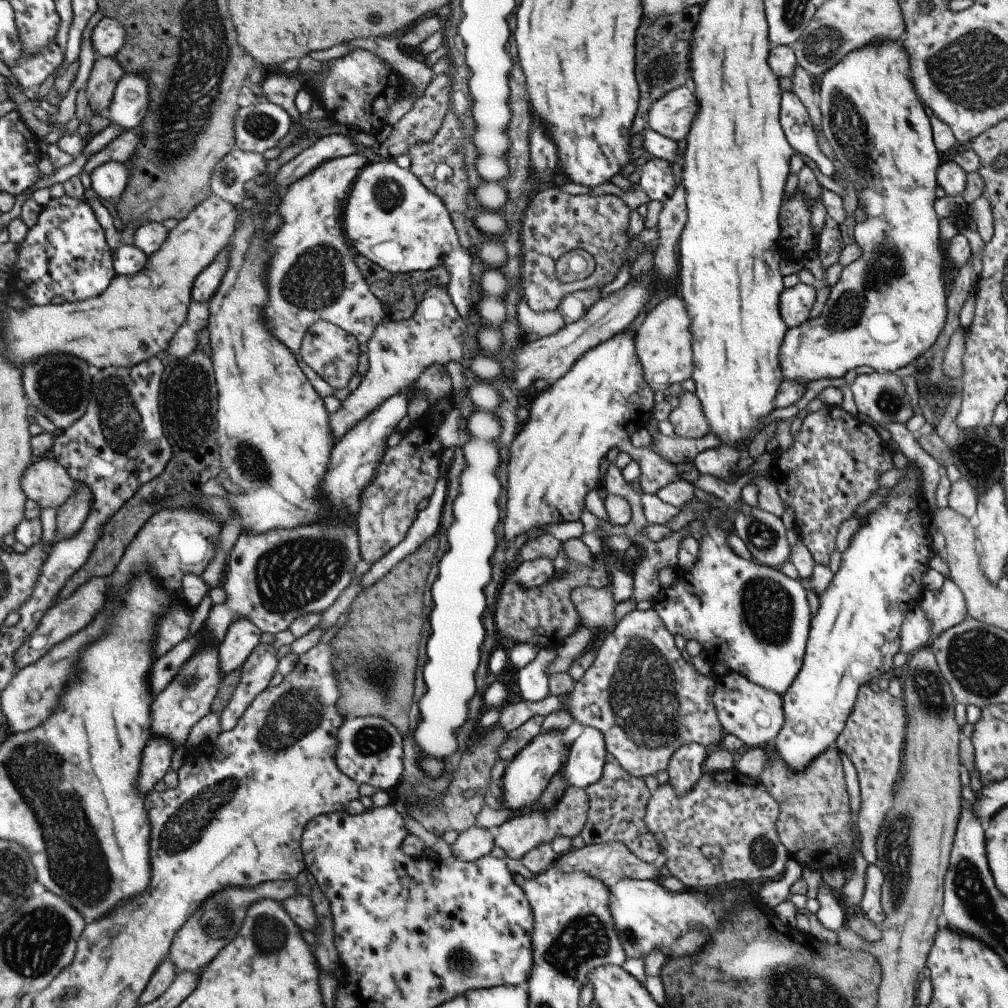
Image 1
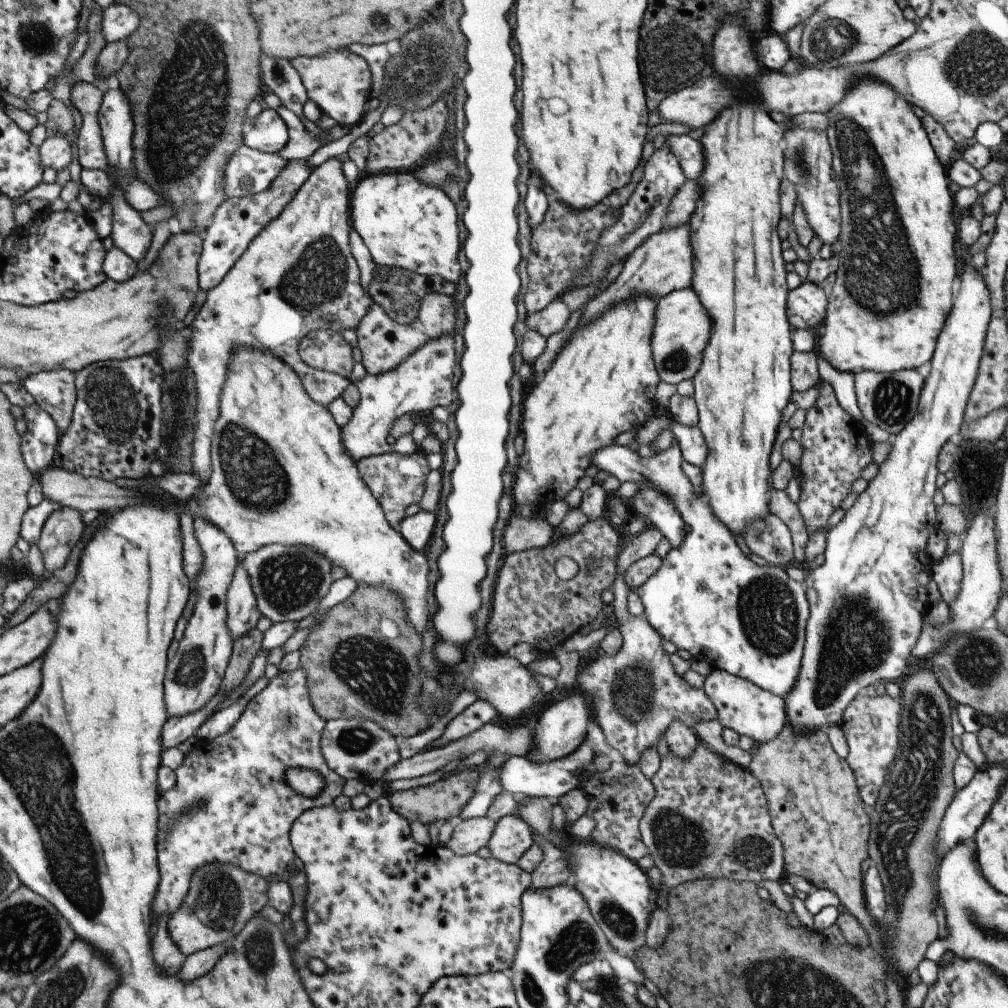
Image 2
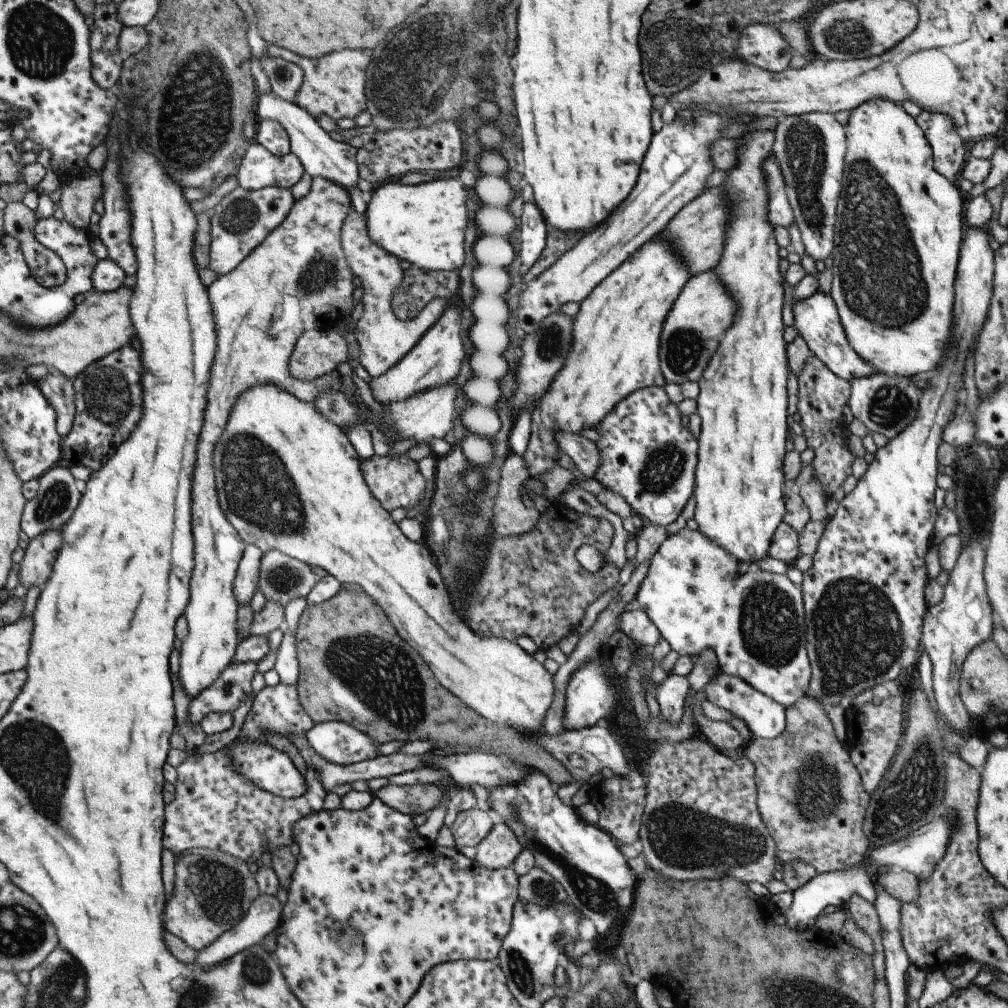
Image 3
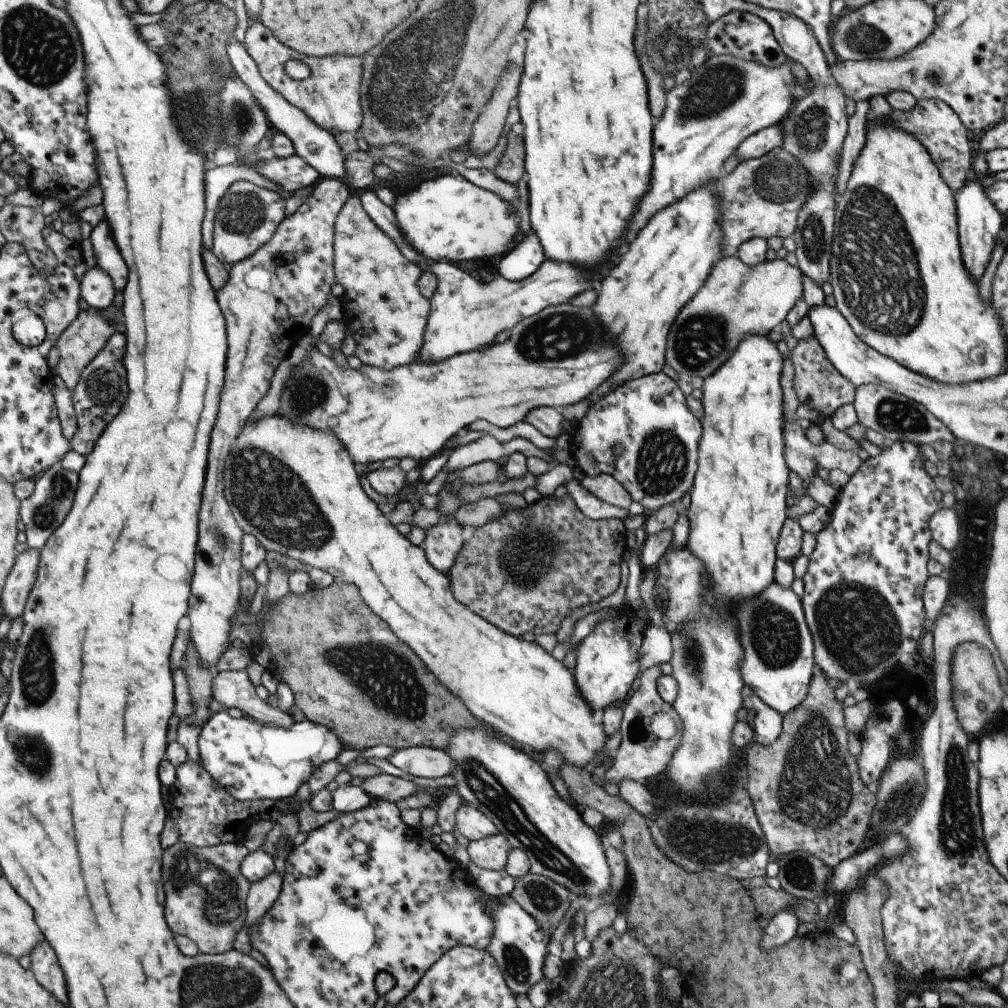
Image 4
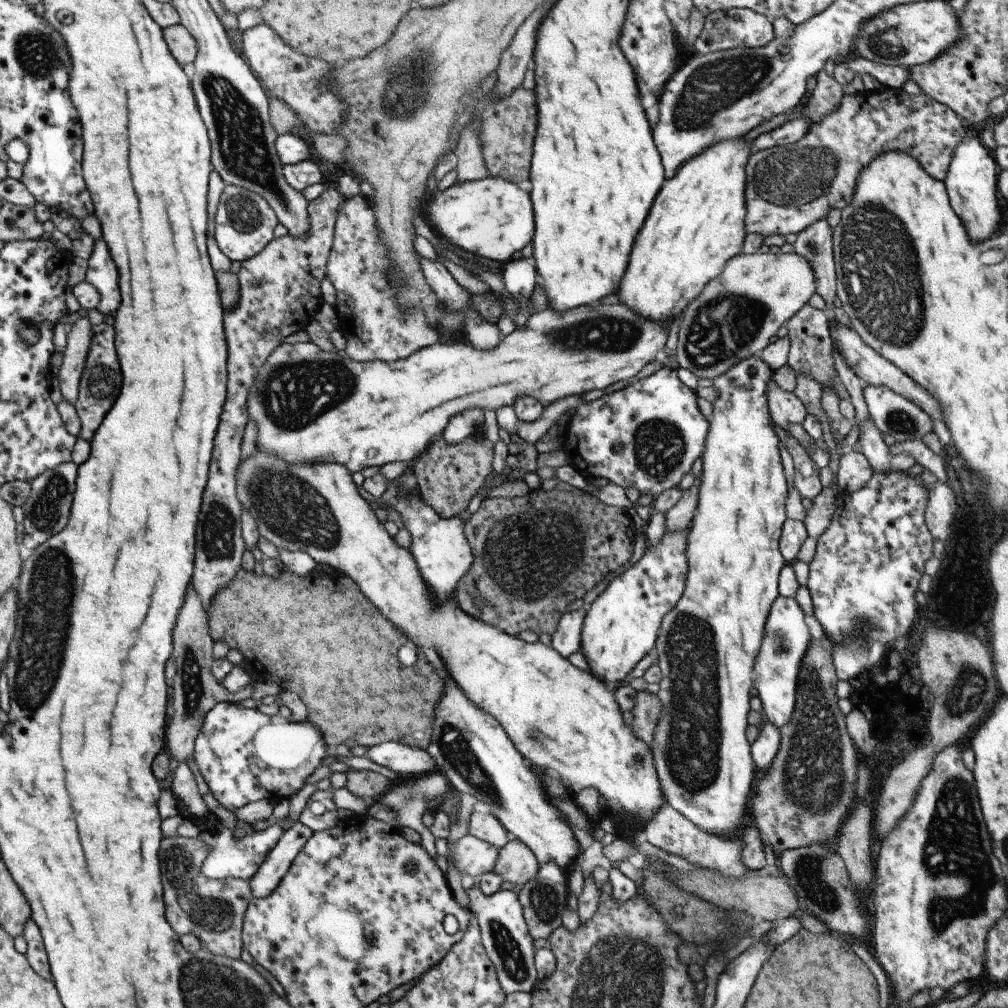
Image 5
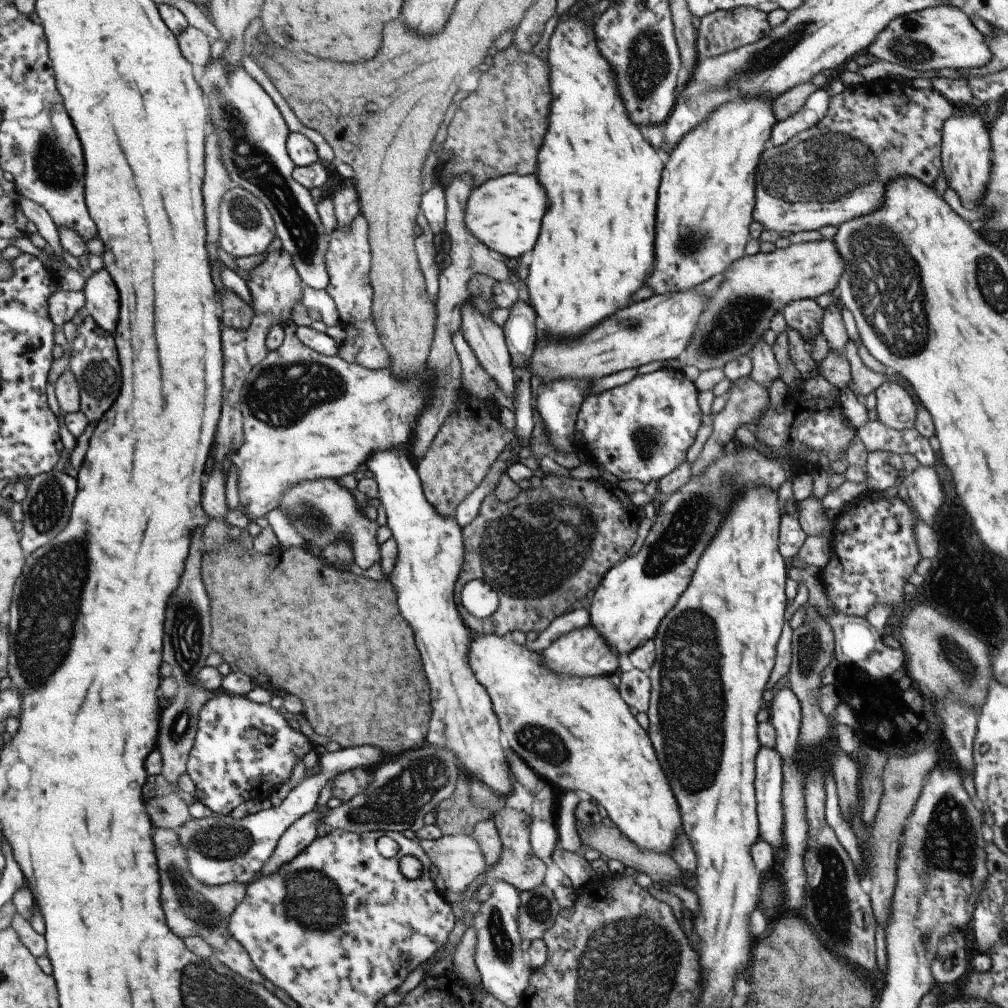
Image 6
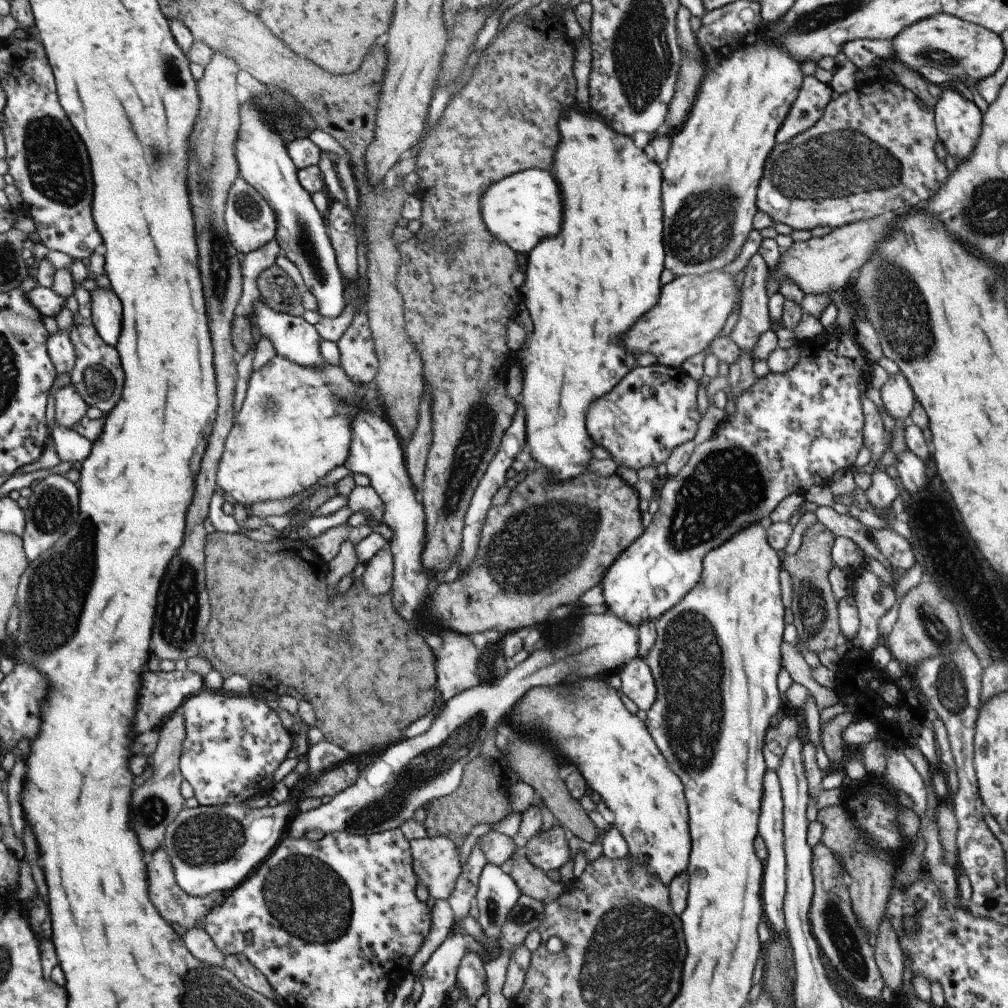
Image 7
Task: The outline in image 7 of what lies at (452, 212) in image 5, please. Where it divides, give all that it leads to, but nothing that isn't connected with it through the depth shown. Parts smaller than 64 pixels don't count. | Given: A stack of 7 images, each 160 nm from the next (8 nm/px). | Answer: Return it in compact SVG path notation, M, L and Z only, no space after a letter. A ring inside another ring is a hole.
M526 168L491 184L479 198L479 212L485 228L494 240L507 244L515 254L530 252L541 238L555 236L561 224L559 188L551 171Z

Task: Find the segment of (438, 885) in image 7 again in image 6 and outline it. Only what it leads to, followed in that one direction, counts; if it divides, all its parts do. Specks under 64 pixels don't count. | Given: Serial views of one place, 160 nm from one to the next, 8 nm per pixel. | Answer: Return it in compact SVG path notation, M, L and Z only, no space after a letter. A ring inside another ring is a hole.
M409 830L401 832L407 840L415 840L429 862L431 866L434 866L437 875L443 880L445 890L459 894L465 891L479 874L485 871L485 860L483 860L483 854L477 846L477 842L472 836L467 835L442 835L436 840L417 840L414 833Z

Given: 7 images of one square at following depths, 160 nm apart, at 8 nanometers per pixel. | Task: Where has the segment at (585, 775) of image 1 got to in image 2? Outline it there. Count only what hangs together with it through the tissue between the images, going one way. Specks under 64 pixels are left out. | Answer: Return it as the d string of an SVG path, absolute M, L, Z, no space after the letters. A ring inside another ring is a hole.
M587 738L571 754L554 761L539 763L538 765L525 757L510 756L500 768L499 780L504 788L510 792L517 802L523 797L545 797L556 801L560 796L575 787L580 787L581 775L586 771L592 771L592 760L595 756Z

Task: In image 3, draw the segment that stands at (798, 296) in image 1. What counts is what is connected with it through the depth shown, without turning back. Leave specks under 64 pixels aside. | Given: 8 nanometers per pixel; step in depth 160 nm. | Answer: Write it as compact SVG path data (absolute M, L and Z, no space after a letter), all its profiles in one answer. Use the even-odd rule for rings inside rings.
M815 291L804 299L795 299L791 304L796 334L802 337L811 354L817 357L835 376L849 382L851 379L877 373L847 342L833 299L826 293Z

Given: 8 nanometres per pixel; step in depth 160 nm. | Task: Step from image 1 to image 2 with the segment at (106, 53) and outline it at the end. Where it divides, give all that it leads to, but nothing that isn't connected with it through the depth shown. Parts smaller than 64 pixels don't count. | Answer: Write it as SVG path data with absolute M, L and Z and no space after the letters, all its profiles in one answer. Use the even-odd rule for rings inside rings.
M115 3L102 13L102 32L107 44L127 40L141 24L142 17L127 5Z

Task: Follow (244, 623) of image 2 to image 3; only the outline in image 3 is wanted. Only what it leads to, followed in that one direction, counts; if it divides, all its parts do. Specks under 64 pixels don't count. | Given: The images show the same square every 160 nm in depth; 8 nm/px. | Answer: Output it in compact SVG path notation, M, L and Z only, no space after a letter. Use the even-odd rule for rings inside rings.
M244 545L244 551L232 580L232 591L236 603L247 605L255 592L258 581L260 550L253 545Z

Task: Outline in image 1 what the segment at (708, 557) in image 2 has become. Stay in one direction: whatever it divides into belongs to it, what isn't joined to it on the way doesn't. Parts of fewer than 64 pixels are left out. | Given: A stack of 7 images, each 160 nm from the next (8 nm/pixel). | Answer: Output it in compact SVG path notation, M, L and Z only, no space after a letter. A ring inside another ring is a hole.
M708 509L695 518L695 528L702 530L696 540L697 556L689 570L679 570L671 586L659 588L652 598L651 609L672 637L680 635L686 642L699 642L701 652L712 665L722 664L729 673L739 674L781 697L791 687L802 666L811 617L805 590L798 579L791 580L778 569L762 566L751 558L735 556L731 546L727 546L728 534L719 528L718 517Z

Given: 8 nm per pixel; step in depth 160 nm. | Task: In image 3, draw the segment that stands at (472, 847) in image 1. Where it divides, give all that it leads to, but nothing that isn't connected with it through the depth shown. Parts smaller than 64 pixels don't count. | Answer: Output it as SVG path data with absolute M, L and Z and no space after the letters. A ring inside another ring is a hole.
M477 808L461 811L451 824L450 832L456 849L461 846L477 846L493 826L485 811Z

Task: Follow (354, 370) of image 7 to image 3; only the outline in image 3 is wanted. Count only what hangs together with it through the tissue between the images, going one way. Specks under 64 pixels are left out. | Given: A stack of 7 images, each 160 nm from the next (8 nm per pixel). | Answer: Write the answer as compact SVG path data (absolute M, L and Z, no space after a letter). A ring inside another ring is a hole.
M351 210L344 218L340 230L340 243L352 275L359 278L360 286L363 288L360 298L363 303L363 315L355 323L353 336L359 346L357 364L361 364L372 379L388 371L415 346L423 333L443 314L449 300L432 298L413 318L406 321L399 320L392 313L390 300L393 291L400 283L403 270L399 267L399 261L395 256L387 254L369 240L364 214L359 215Z

